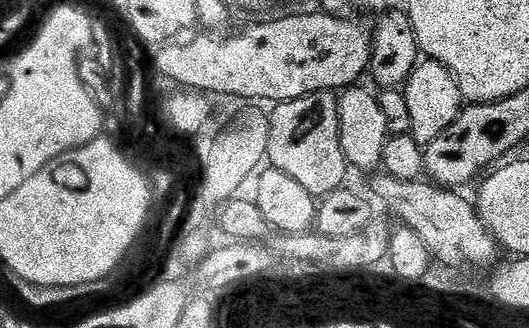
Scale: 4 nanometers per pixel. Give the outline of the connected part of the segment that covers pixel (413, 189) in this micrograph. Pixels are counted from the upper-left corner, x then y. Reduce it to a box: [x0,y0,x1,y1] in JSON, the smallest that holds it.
[371,172,497,271]

